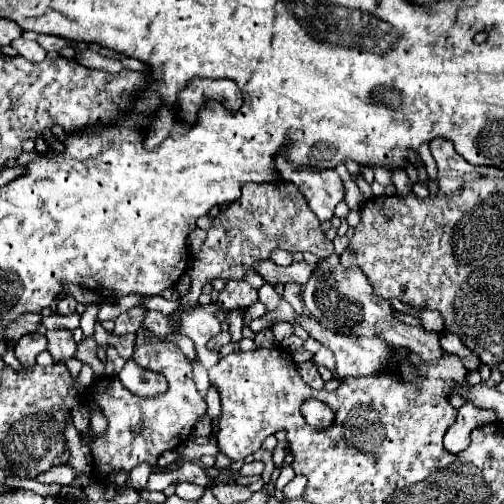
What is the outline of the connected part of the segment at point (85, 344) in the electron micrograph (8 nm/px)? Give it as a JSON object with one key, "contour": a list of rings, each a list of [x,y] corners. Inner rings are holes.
{"contour":[[[89,336],[89,338],[85,338],[79,346],[77,346],[77,352],[75,352],[75,358],[77,360],[81,360],[83,364],[89,364],[91,368],[93,368],[93,372],[95,374],[103,374],[103,364],[97,360],[97,342]]]}

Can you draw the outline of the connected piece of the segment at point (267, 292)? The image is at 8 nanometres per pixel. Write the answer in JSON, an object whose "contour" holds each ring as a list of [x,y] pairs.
{"contour":[[[263,284],[259,290],[259,302],[263,302],[265,304],[265,308],[271,312],[271,310],[275,310],[277,308],[277,304],[279,304],[279,294],[275,292],[275,288],[271,286],[271,284]]]}

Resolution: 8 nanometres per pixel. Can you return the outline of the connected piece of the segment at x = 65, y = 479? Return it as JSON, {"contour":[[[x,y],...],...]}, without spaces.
{"contour":[[[68,465],[60,467],[53,467],[45,473],[41,473],[36,477],[36,480],[43,484],[59,483],[62,485],[69,485],[75,479],[73,469]]]}

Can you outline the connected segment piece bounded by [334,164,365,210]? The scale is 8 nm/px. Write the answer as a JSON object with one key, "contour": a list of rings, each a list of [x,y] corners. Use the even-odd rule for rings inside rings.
{"contour":[[[339,164],[334,169],[344,183],[346,194],[344,202],[350,210],[358,210],[365,201],[360,193],[358,186],[351,180],[350,174],[344,164]]]}

